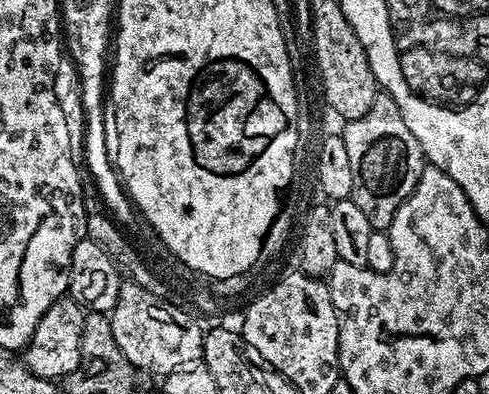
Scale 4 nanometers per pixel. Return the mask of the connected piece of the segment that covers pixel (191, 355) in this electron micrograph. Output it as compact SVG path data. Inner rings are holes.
M124 281L120 284L118 301L110 313L118 349L122 349L122 353L134 365L156 377L187 369L204 358L205 328L196 324L197 316L192 313L187 315L176 307L167 307L166 303L142 285Z

